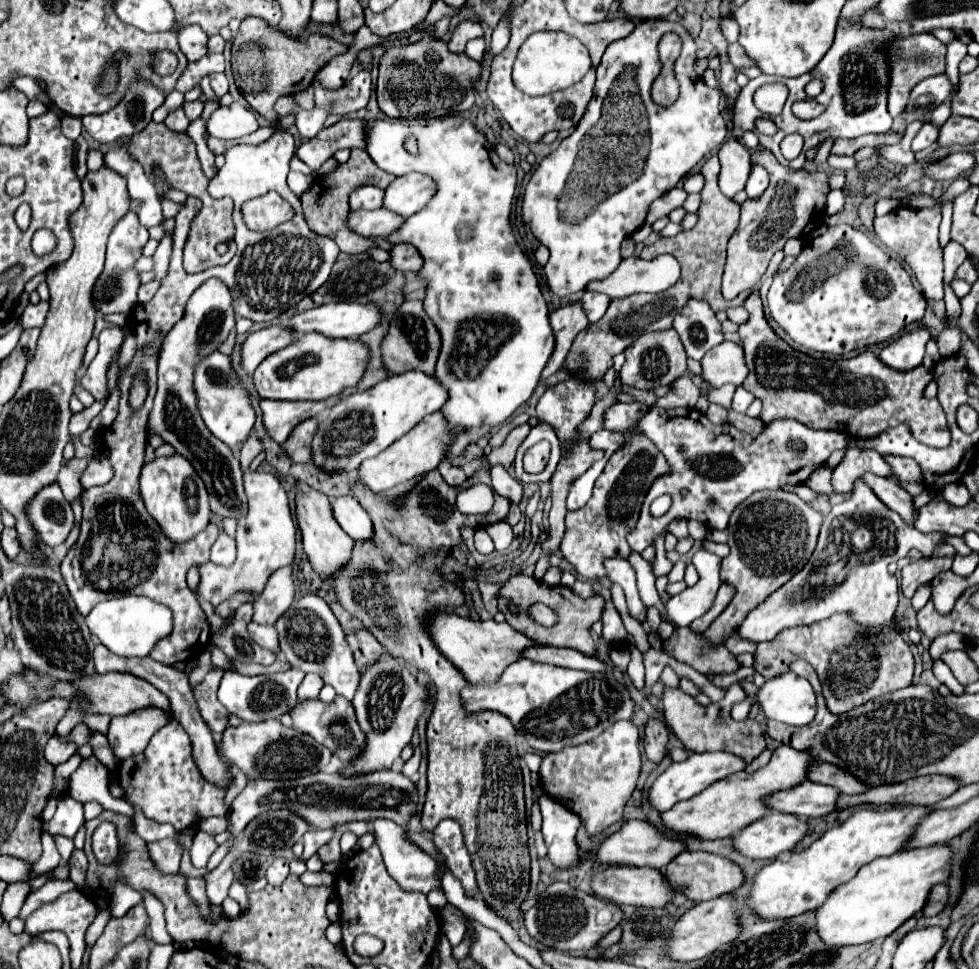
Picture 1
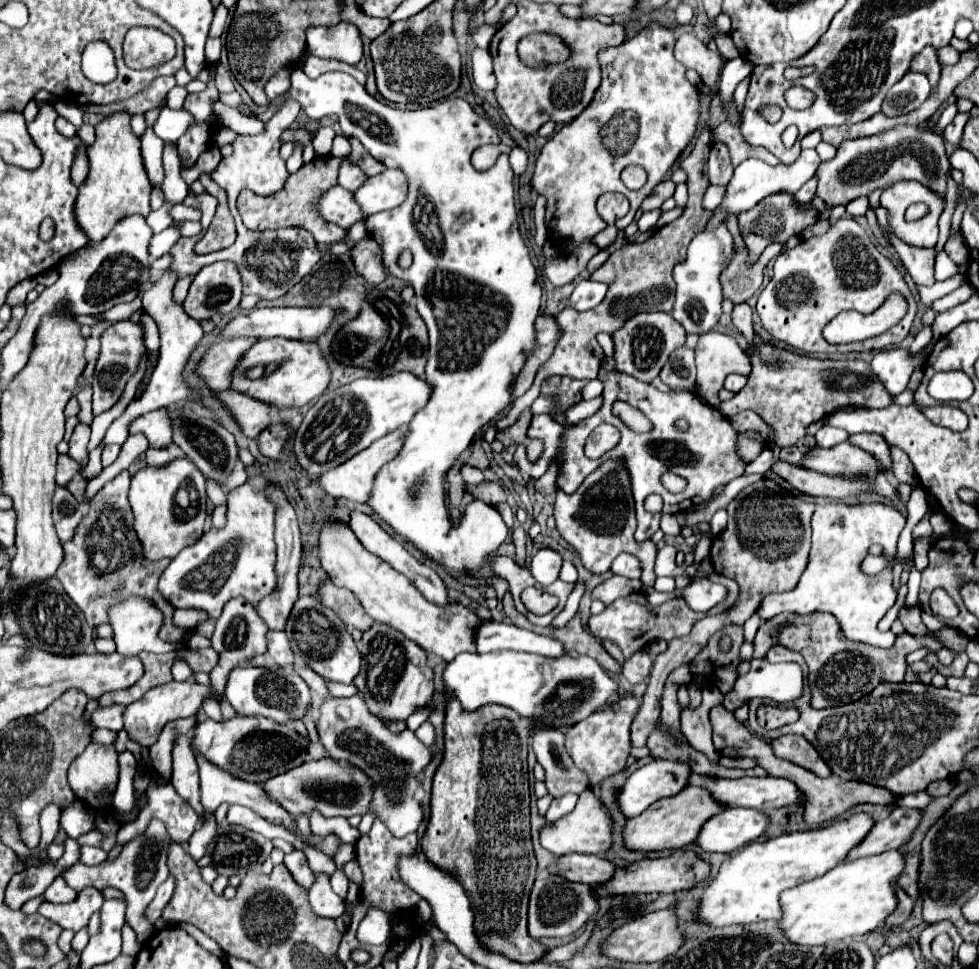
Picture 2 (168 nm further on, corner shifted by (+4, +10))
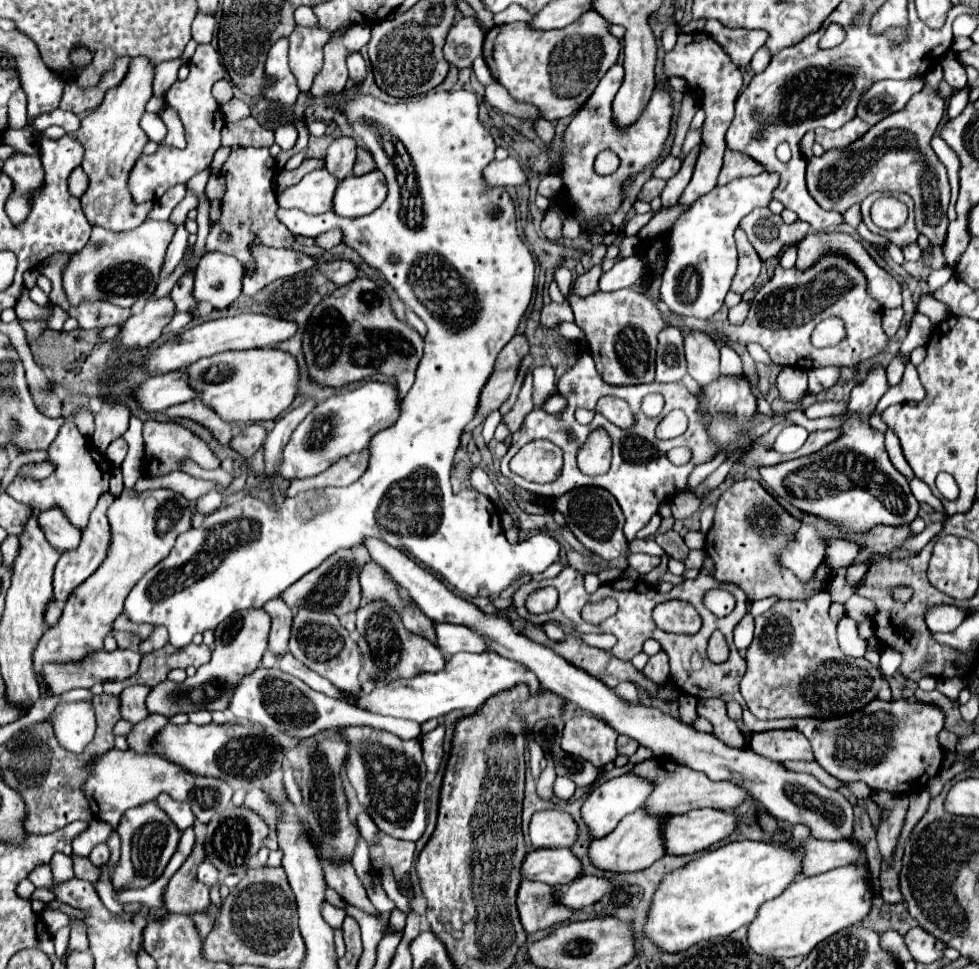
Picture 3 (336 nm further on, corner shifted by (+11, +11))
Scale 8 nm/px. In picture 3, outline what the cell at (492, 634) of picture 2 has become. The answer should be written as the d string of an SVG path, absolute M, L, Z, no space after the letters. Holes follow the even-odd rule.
M434 623L434 631L436 631L436 645L444 657L452 657L454 653L460 653L460 651L480 653L480 651L488 649L484 645L484 639L478 637L466 625Z

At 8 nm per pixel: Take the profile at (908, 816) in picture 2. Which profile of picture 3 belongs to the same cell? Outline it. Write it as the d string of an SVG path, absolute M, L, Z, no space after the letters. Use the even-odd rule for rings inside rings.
M808 839L804 845L804 861L802 861L802 875L812 877L826 873L836 867L850 865L860 855L860 849L854 847L850 841L816 841Z

